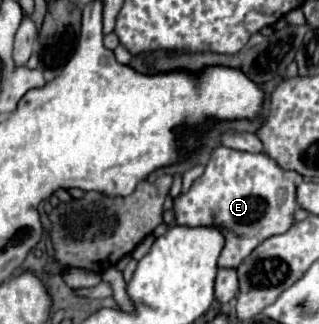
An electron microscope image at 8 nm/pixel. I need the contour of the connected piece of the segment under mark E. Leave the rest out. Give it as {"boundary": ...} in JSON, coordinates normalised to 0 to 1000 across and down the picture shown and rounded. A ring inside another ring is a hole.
{"boundary":[[[690,451],[665,469],[658,500],[639,537],[602,568],[583,599],[564,599],[545,617],[552,691],[577,698],[683,698],[708,728],[708,759],[683,796],[683,821],[696,827],[740,827],[809,753],[834,735],[890,722],[922,691],[922,648],[928,648],[928,531],[878,519],[840,475],[777,475],[746,469],[708,451]]]}

